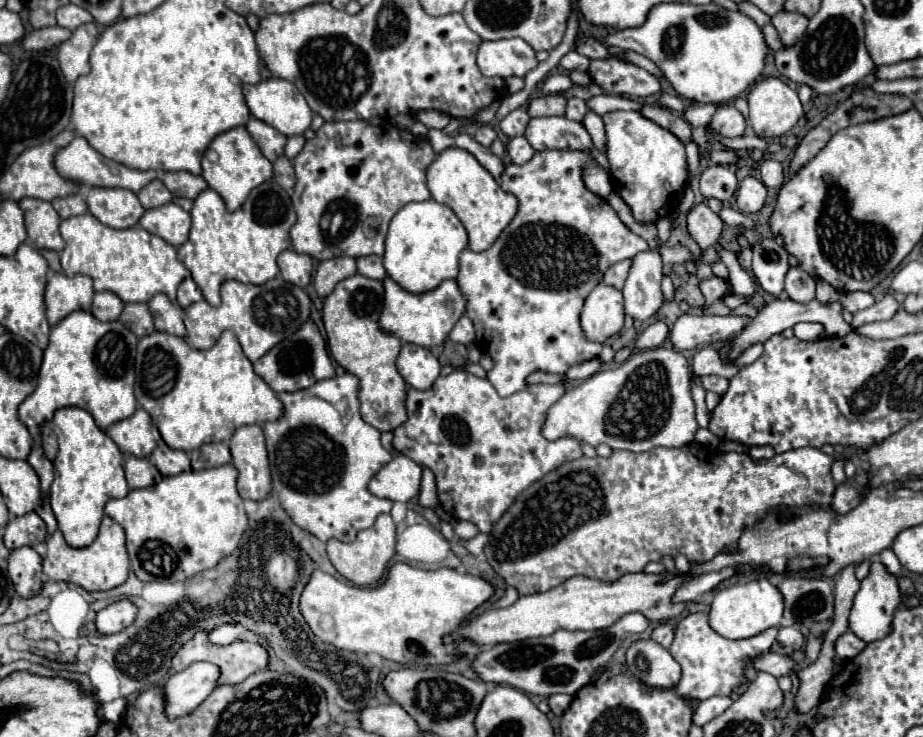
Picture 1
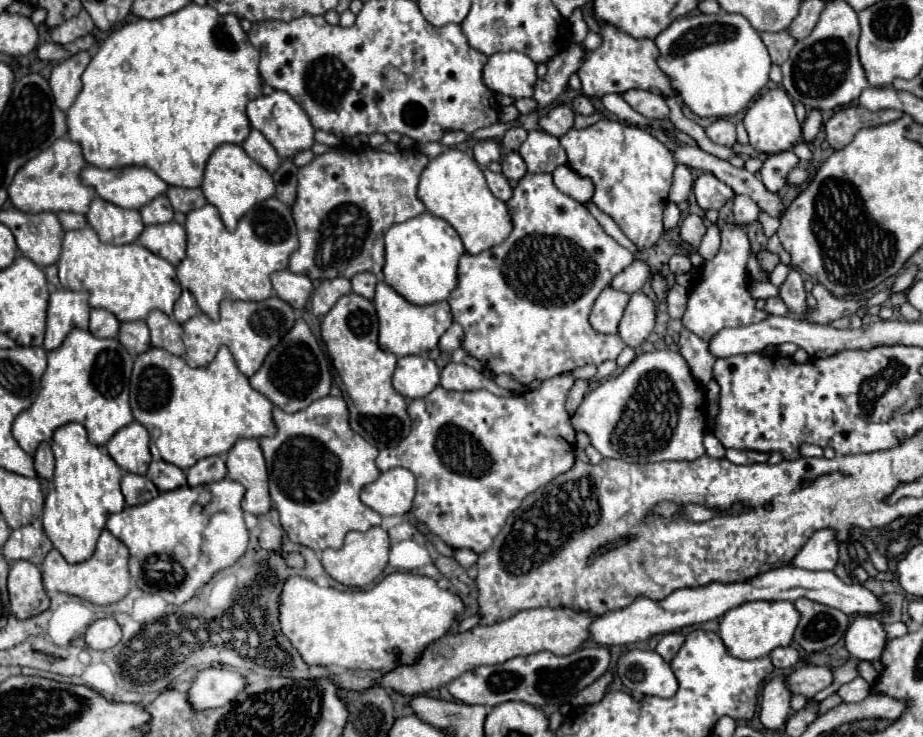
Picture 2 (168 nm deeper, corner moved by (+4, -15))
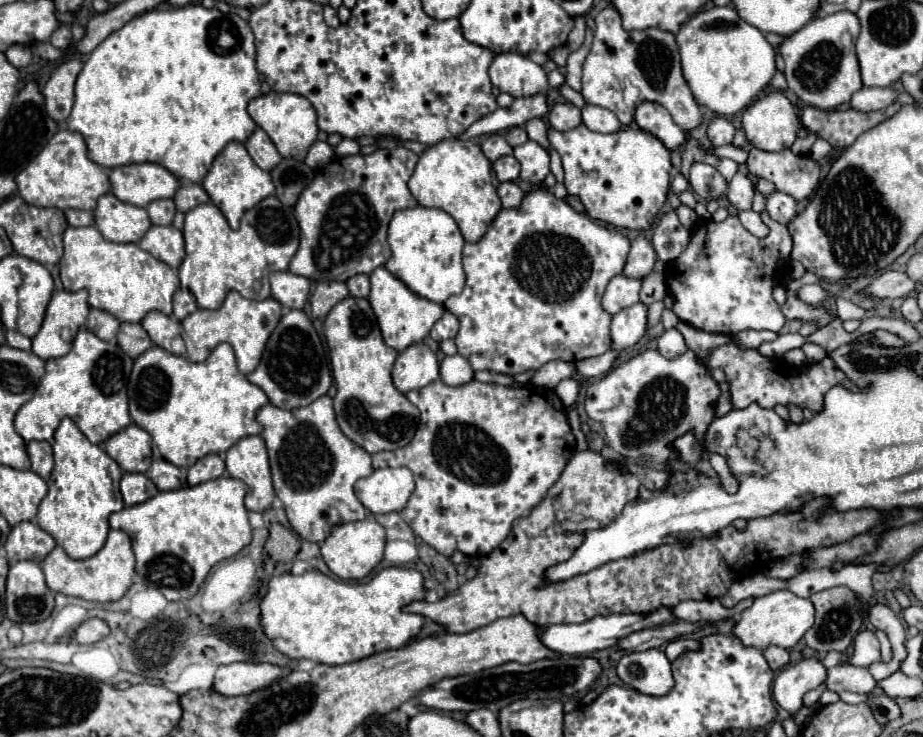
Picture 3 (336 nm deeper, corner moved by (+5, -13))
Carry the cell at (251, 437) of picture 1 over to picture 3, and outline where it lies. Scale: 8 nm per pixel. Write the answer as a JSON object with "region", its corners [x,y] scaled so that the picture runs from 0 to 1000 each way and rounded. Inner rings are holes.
{"region":[[[268,592],[250,605],[244,619],[244,632],[242,646],[259,649],[270,659],[270,668],[265,673],[268,692],[287,695],[289,689],[294,689],[298,668],[294,654],[289,608],[283,592]]]}

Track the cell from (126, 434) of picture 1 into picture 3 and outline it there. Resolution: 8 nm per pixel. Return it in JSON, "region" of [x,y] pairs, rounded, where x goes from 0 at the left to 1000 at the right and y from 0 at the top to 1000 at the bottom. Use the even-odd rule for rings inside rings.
{"region":[[[142,575],[114,600],[114,613],[135,640],[157,640],[164,632],[164,592]]]}

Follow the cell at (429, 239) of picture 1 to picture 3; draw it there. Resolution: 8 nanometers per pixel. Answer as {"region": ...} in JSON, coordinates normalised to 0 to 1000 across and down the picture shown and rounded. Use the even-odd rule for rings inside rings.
{"region":[[[450,280],[441,285],[430,285],[421,304],[421,334],[424,350],[417,364],[430,372],[450,399],[480,412],[486,402],[497,399],[504,388],[504,369],[499,358],[502,320],[493,299],[473,282]]]}

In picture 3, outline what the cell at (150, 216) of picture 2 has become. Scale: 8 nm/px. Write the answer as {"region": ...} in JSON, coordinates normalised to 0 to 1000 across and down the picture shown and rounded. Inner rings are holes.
{"region":[[[168,271],[159,280],[159,290],[166,304],[185,304],[190,293],[190,274],[187,271]]]}

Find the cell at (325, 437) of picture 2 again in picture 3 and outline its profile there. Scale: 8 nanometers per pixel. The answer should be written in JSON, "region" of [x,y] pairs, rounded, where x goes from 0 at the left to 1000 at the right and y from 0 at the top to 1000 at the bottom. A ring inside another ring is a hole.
{"region":[[[356,537],[320,556],[287,548],[278,559],[278,573],[285,575],[283,592],[291,611],[298,670],[309,684],[311,703],[326,730],[350,735],[363,714],[395,706],[398,692],[387,678],[382,657],[404,640],[402,616],[369,589]]]}

